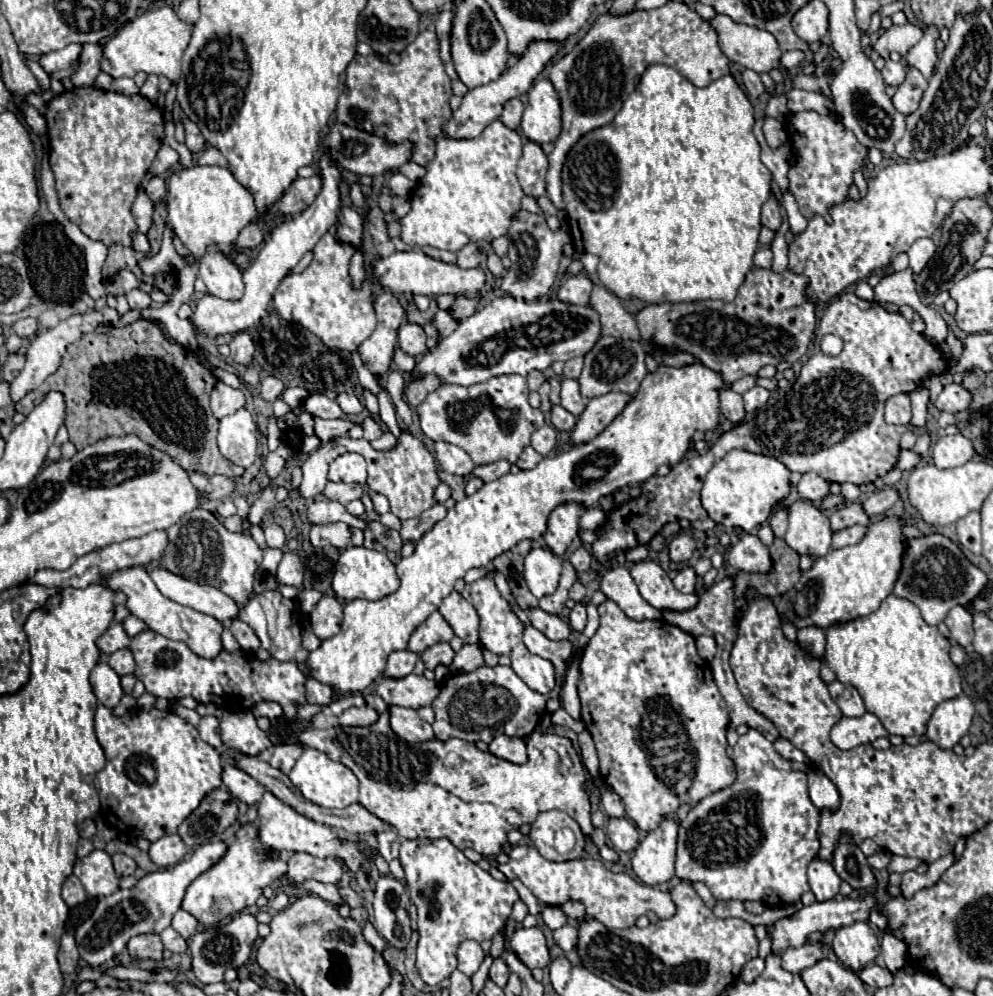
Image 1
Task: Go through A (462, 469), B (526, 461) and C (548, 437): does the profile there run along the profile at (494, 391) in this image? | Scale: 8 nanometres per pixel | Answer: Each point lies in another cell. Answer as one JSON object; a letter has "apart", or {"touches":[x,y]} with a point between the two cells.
{"A":{"touches":[460,447]},"B":{"touches":[521,452]},"C":{"touches":[534,432]}}

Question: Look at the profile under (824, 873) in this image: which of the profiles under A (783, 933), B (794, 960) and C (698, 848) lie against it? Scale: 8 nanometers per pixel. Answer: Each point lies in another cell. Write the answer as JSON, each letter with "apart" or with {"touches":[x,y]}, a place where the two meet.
{"A":{"touches":[827,900]},"B":"apart","C":{"touches":[806,873]}}

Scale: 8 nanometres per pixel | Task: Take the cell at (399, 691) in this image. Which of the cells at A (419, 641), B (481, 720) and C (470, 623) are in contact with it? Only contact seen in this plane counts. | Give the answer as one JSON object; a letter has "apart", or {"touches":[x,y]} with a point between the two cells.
{"A":"apart","B":{"touches":[438,696]},"C":"apart"}

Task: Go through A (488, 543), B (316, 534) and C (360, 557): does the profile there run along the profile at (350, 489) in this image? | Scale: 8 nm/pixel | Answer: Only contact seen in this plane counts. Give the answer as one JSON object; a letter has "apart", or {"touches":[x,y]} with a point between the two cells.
{"A":"apart","B":"apart","C":"apart"}

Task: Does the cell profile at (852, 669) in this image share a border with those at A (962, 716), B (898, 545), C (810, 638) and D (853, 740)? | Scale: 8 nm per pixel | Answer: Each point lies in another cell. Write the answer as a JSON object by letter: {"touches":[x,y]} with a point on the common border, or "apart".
{"A":{"touches":[935,708]},"B":{"touches":[860,616]},"C":{"touches":[825,644]},"D":{"touches":[880,721]}}

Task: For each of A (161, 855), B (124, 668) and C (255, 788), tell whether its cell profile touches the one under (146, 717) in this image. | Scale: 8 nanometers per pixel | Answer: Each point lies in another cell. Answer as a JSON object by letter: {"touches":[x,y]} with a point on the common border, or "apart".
{"A":{"touches":[163,836]},"B":"apart","C":{"touches":[221,777]}}

